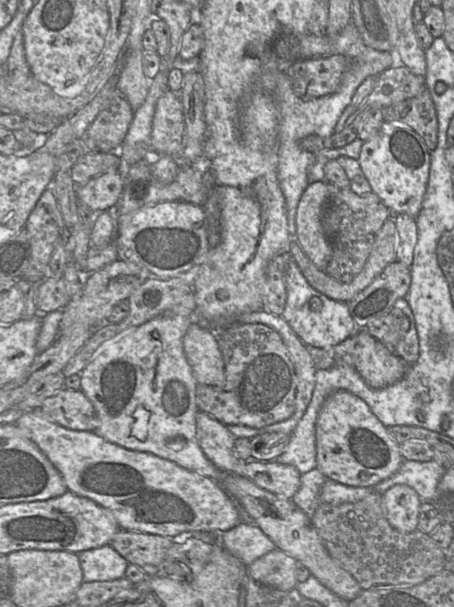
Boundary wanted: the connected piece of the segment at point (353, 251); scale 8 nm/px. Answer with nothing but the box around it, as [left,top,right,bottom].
[322,183,391,283]

